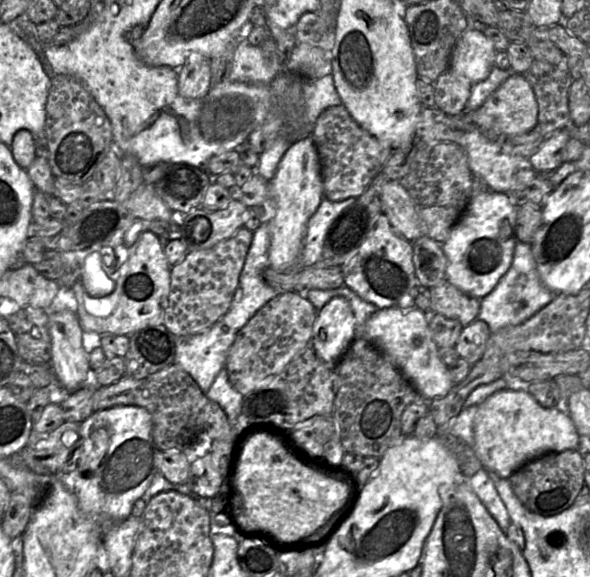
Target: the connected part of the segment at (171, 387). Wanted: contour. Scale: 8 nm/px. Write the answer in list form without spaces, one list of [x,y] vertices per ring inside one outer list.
[[[177,364],[167,366],[145,378],[124,375],[117,382],[99,387],[92,397],[93,411],[118,405],[136,405],[146,408],[152,416],[153,440],[161,450],[187,450],[205,430],[205,406],[209,399],[192,376]]]

